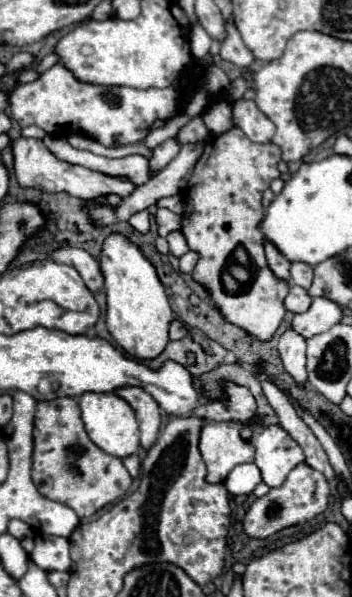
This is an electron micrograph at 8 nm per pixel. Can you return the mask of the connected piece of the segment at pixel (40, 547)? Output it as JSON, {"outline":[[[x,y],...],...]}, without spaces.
{"outline":[[[39,534],[39,536],[35,536],[35,548],[29,554],[29,558],[45,572],[69,570],[69,566],[71,566],[69,540],[59,538],[59,536]]]}

